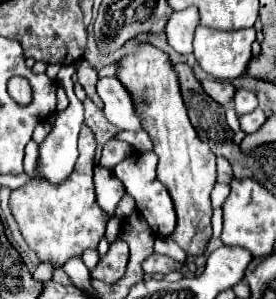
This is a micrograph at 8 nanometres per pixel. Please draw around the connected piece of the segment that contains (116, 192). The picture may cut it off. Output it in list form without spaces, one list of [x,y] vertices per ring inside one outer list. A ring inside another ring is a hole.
[[[97,164],[93,170],[93,182],[95,182],[95,194],[99,206],[103,206],[103,210],[107,210],[113,216],[113,210],[121,194],[125,192],[123,184],[117,180],[117,176],[113,176],[113,172],[107,172],[101,164]]]

